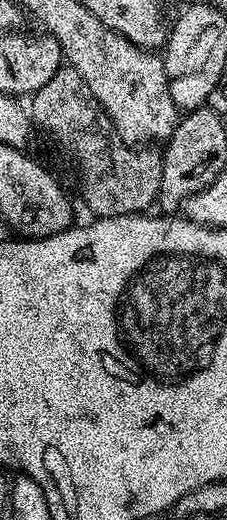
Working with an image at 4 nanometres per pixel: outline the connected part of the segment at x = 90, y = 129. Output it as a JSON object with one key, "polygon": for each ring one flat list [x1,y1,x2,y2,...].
{"polygon":[[68,66,61,67,38,92,32,93,33,108,31,107,31,119,38,129,41,128,47,135,53,136,53,140,65,152,73,155,75,163,81,167,81,196,85,199,87,207,93,211,94,217,103,216,132,216,145,214,157,203,157,191,159,190,162,153,153,146,130,146,113,131,111,118,103,110,103,106,91,94,87,82,79,73]]}

